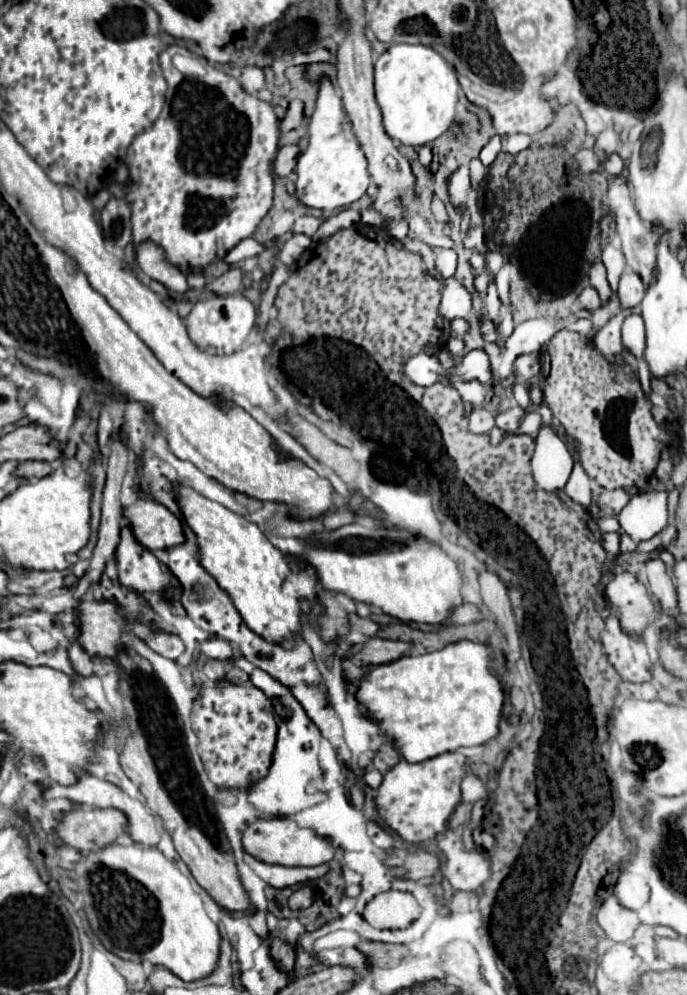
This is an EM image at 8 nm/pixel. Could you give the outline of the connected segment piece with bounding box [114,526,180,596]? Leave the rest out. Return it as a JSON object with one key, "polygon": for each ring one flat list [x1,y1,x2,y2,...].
{"polygon":[[128,526,122,528,120,544,116,546,116,554,114,554,114,564,122,588,130,588,138,594,152,592,162,596,168,590,180,588,174,574,166,570,152,552,148,552,136,542]]}

